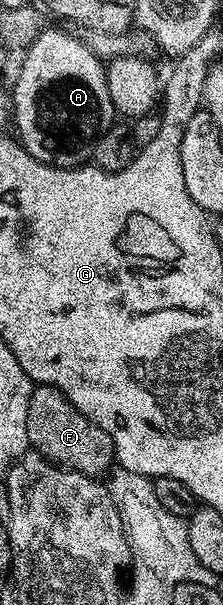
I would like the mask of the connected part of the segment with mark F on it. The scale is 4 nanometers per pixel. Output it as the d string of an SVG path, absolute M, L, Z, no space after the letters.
M48 384L32 387L27 415L27 443L43 459L50 460L68 472L80 472L99 478L116 463L111 436L89 418L85 418L85 414L77 411L67 397Z

